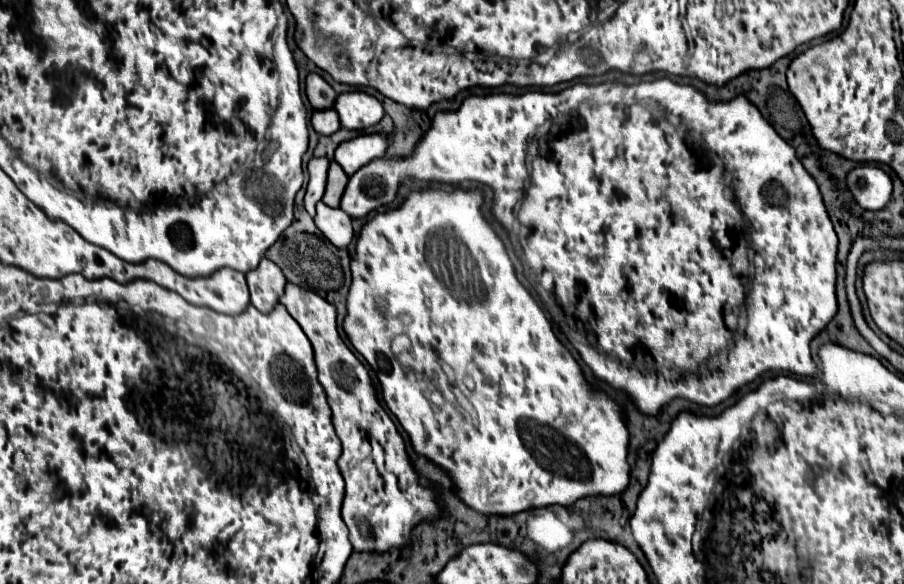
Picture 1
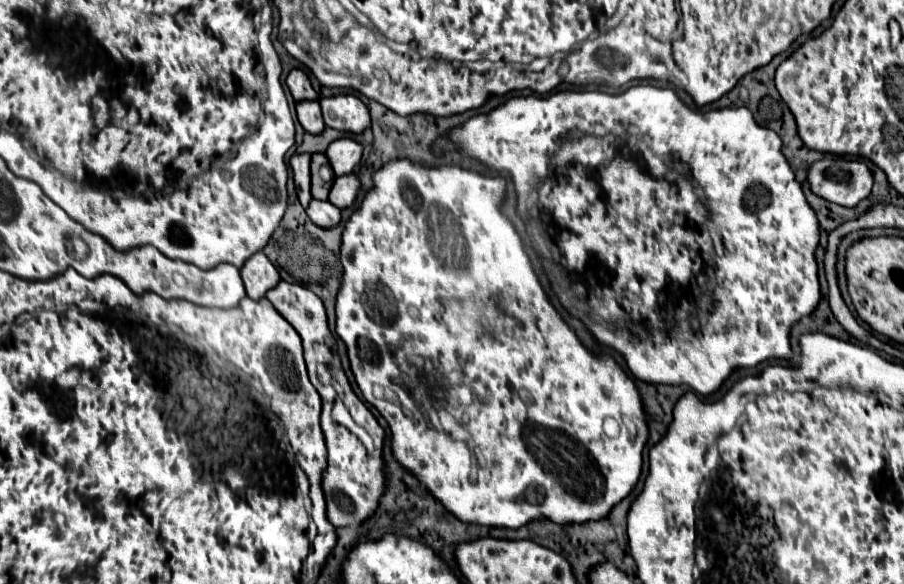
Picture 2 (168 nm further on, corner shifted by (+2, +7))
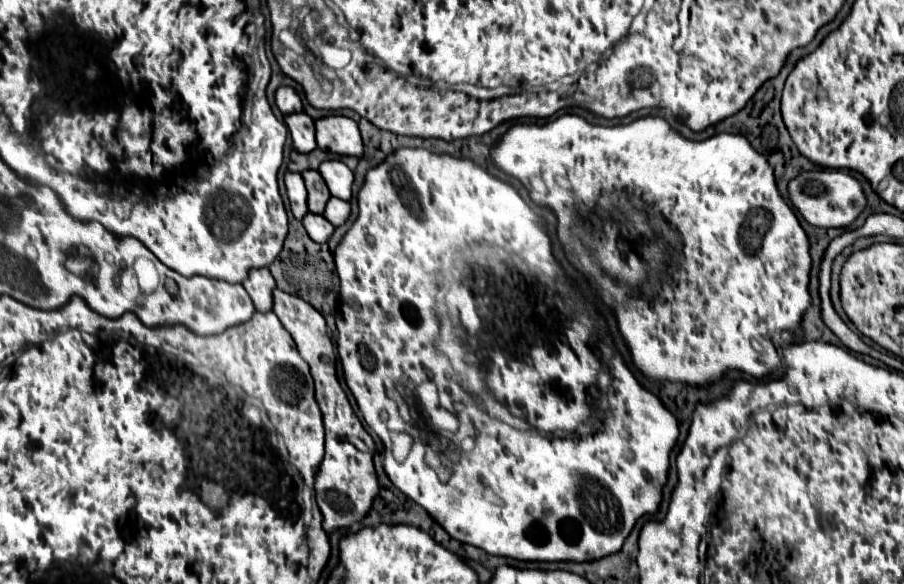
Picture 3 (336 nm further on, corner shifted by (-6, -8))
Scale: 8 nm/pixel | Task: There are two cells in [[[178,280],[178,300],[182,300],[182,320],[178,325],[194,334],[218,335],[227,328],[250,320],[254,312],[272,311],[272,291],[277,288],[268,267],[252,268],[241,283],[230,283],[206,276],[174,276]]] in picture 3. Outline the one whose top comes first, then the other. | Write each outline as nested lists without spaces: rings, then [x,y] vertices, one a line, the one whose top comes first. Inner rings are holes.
[[[268,267],[252,268],[248,272],[246,280],[242,281],[241,284],[248,292],[252,303],[254,303],[255,311],[272,311],[272,291],[277,286]]]
[[[174,276],[178,280],[178,300],[182,300],[182,320],[178,325],[194,334],[218,335],[227,328],[238,326],[254,315],[254,303],[241,283],[230,283],[206,276]]]

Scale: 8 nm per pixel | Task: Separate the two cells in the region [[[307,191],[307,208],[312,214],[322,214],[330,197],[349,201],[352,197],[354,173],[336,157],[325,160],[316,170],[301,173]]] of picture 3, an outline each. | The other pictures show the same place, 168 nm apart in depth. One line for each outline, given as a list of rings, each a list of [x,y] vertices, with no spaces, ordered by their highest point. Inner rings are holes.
[[[332,157],[322,162],[317,170],[329,188],[331,197],[344,201],[351,200],[354,173],[345,163],[336,157]]]
[[[306,170],[301,173],[307,191],[307,208],[312,214],[322,214],[326,201],[330,199],[329,188],[318,170]]]

